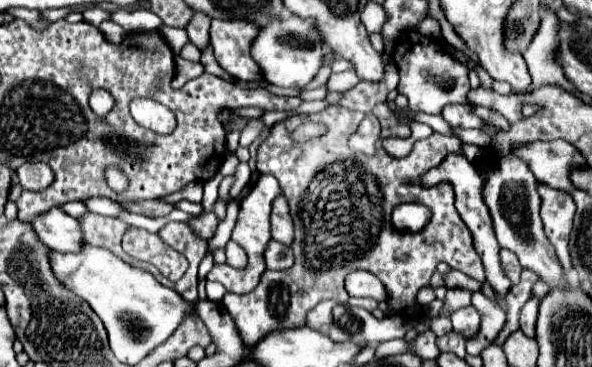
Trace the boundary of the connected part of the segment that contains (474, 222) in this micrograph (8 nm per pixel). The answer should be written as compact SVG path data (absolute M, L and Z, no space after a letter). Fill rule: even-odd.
M449 153L441 167L435 167L431 171L427 171L425 175L421 175L421 187L433 187L441 181L449 181L453 187L455 187L455 195L457 195L457 211L461 215L461 219L465 221L465 225L469 227L471 235L473 235L473 243L477 247L477 253L481 255L483 259L483 265L485 265L485 275L487 275L487 281L489 285L493 285L493 289L497 291L499 297L503 297L511 283L509 279L505 277L505 273L501 271L501 265L499 265L499 243L495 239L495 231L493 231L493 223L491 223L491 215L489 215L489 209L485 207L483 199L481 199L481 183L483 179L479 177L475 165L471 165L463 155L459 153Z

